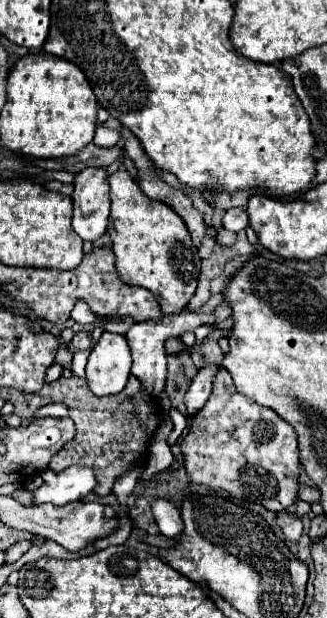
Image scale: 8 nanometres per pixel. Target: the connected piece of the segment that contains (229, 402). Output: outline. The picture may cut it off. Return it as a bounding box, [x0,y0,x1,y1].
[181,368,299,512]

